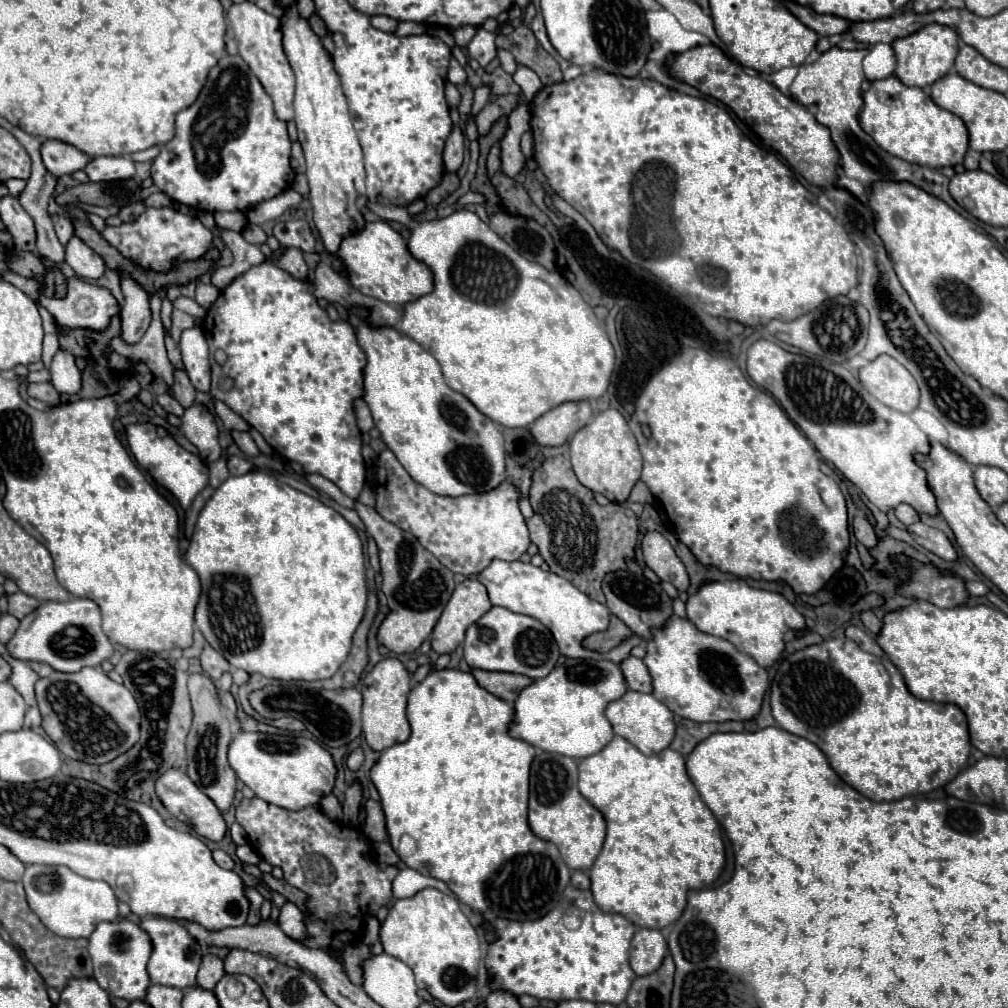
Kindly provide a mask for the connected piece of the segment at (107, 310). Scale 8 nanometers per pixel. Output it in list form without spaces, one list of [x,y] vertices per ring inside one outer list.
[[[77,276],[73,278],[67,278],[67,296],[65,300],[59,300],[59,298],[47,298],[45,296],[45,284],[39,286],[39,300],[37,300],[39,306],[47,308],[49,314],[55,318],[55,324],[63,330],[71,328],[85,328],[85,330],[97,330],[97,332],[103,332],[109,328],[111,324],[111,318],[113,316],[119,316],[121,308],[119,308],[119,302],[115,300],[115,296],[103,288],[103,286],[97,286],[97,284],[91,284],[87,280],[81,280]]]

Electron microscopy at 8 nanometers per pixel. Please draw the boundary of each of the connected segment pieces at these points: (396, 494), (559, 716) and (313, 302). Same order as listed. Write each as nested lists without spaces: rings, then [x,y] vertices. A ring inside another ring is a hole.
[[[383,450],[378,456],[375,510],[395,526],[411,532],[443,566],[451,572],[465,576],[479,574],[491,560],[519,560],[527,552],[531,540],[525,526],[525,518],[519,510],[519,494],[511,482],[503,482],[499,488],[471,496],[439,496],[417,484],[405,468],[399,464],[391,450]]]
[[[567,658],[563,664],[557,664],[545,678],[533,680],[527,688],[523,688],[515,700],[515,716],[509,724],[509,736],[515,736],[533,748],[541,748],[545,752],[563,754],[569,758],[585,758],[599,750],[603,750],[613,734],[609,720],[605,718],[605,708],[609,702],[619,700],[627,692],[627,684],[617,664],[607,660],[573,660]]]
[[[267,258],[263,264],[257,264],[253,268],[249,268],[247,272],[243,272],[241,276],[237,276],[227,288],[221,290],[219,298],[215,300],[215,304],[209,308],[205,320],[203,320],[203,330],[205,330],[205,338],[209,342],[209,350],[211,350],[211,372],[213,372],[213,382],[211,382],[211,396],[215,400],[223,400],[235,414],[239,414],[245,422],[249,422],[257,432],[261,432],[261,436],[269,442],[269,446],[273,450],[277,450],[281,456],[285,456],[287,460],[299,462],[303,464],[303,470],[309,474],[319,474],[327,480],[331,480],[333,484],[337,484],[341,488],[343,494],[347,494],[349,498],[357,498],[361,494],[361,488],[365,484],[365,462],[361,456],[361,432],[357,428],[355,422],[355,412],[353,412],[353,402],[357,398],[363,396],[363,368],[367,364],[365,352],[361,350],[357,336],[355,336],[355,328],[349,322],[331,322],[327,312],[317,304],[317,298],[313,294],[313,284],[309,280],[297,280],[293,278],[289,272],[285,272],[283,268],[279,268],[277,264],[271,262],[271,258]],[[215,350],[223,350],[227,354],[227,362],[225,364],[217,364],[213,354]],[[221,378],[233,378],[233,388],[231,390],[221,390],[219,382]]]

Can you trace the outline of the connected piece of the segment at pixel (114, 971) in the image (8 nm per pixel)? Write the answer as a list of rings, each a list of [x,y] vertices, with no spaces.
[[[123,918],[119,922],[101,922],[89,938],[89,954],[95,970],[93,978],[105,992],[109,992],[111,998],[125,998],[129,1002],[145,998],[151,984],[145,970],[151,956],[151,940],[137,924]]]

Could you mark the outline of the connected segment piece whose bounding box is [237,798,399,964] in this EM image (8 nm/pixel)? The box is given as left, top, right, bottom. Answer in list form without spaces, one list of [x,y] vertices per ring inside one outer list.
[[[243,798],[237,806],[237,822],[247,832],[247,842],[265,862],[279,866],[285,880],[307,894],[305,928],[307,938],[301,944],[321,948],[343,964],[343,948],[359,936],[365,918],[375,916],[379,908],[391,902],[391,882],[397,868],[377,866],[367,838],[355,828],[329,820],[319,808],[307,806],[291,812],[261,798]]]

